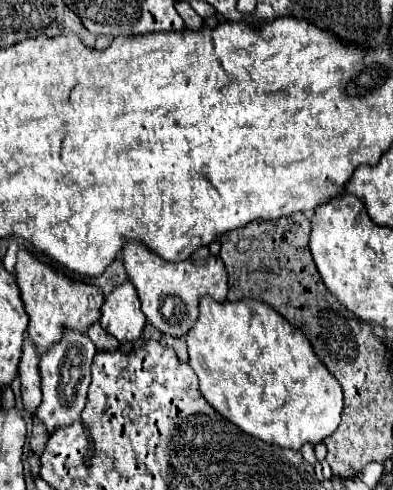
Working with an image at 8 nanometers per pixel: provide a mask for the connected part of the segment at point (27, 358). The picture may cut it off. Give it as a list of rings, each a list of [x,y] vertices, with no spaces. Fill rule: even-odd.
[[[25,340],[25,344],[23,344],[23,356],[19,362],[19,378],[21,378],[21,398],[23,398],[25,412],[35,416],[37,406],[41,402],[39,352],[29,340]]]

